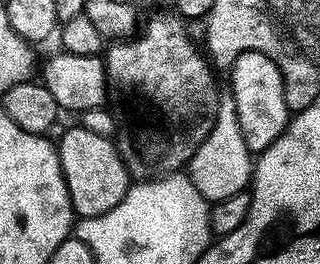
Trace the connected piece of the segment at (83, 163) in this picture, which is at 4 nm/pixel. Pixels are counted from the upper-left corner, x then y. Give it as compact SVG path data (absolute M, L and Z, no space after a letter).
M74 126L62 134L61 140L56 141L56 146L71 206L78 217L107 214L107 210L119 206L119 202L127 194L131 177L122 153L117 151L117 145L110 137Z

